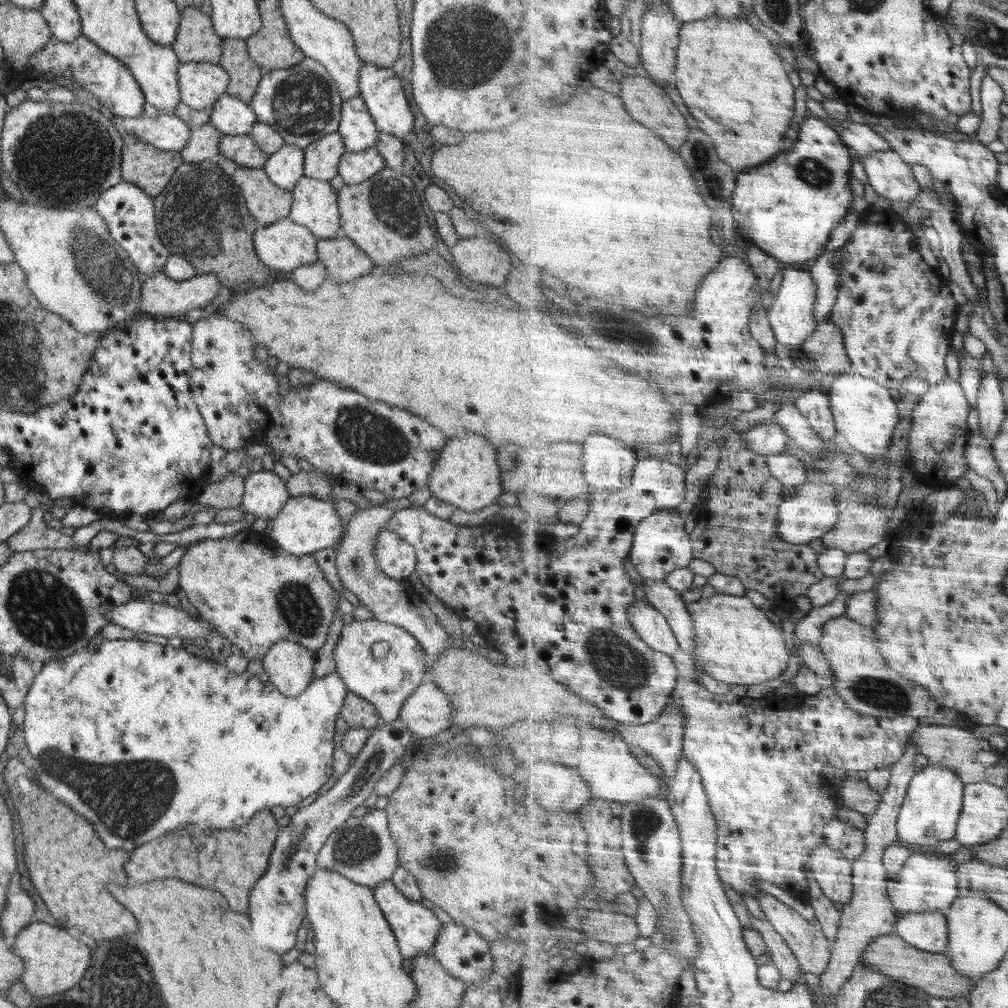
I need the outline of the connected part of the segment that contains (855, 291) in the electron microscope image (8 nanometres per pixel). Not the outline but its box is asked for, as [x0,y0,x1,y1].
[831,208,959,389]

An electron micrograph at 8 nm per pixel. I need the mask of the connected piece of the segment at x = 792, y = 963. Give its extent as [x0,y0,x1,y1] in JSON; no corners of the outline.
[751,913,804,986]

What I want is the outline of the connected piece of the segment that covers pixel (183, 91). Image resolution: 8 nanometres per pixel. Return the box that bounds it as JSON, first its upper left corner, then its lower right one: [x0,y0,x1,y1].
[178,63,230,109]

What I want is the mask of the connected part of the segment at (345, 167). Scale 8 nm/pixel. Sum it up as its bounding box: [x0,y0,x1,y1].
[338,148,385,185]

